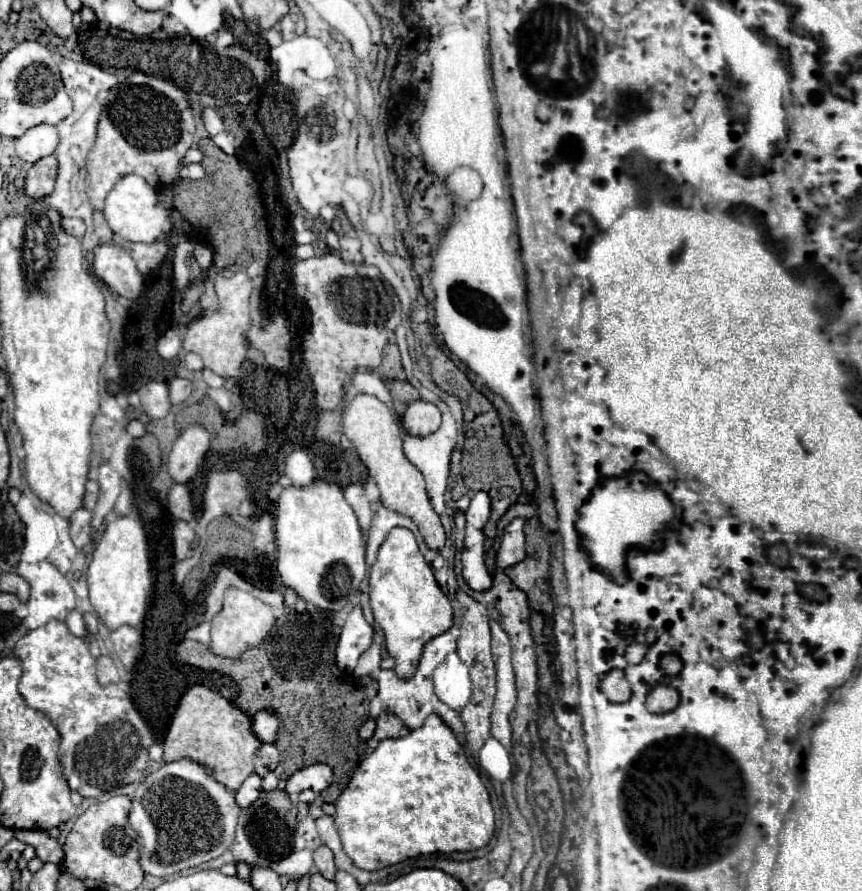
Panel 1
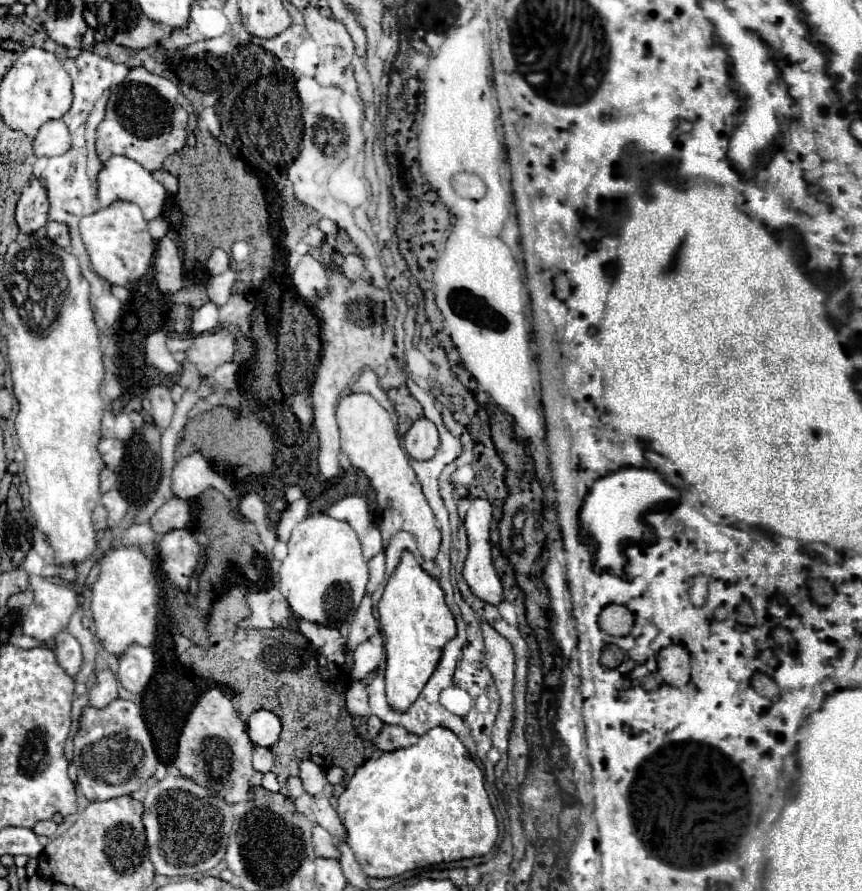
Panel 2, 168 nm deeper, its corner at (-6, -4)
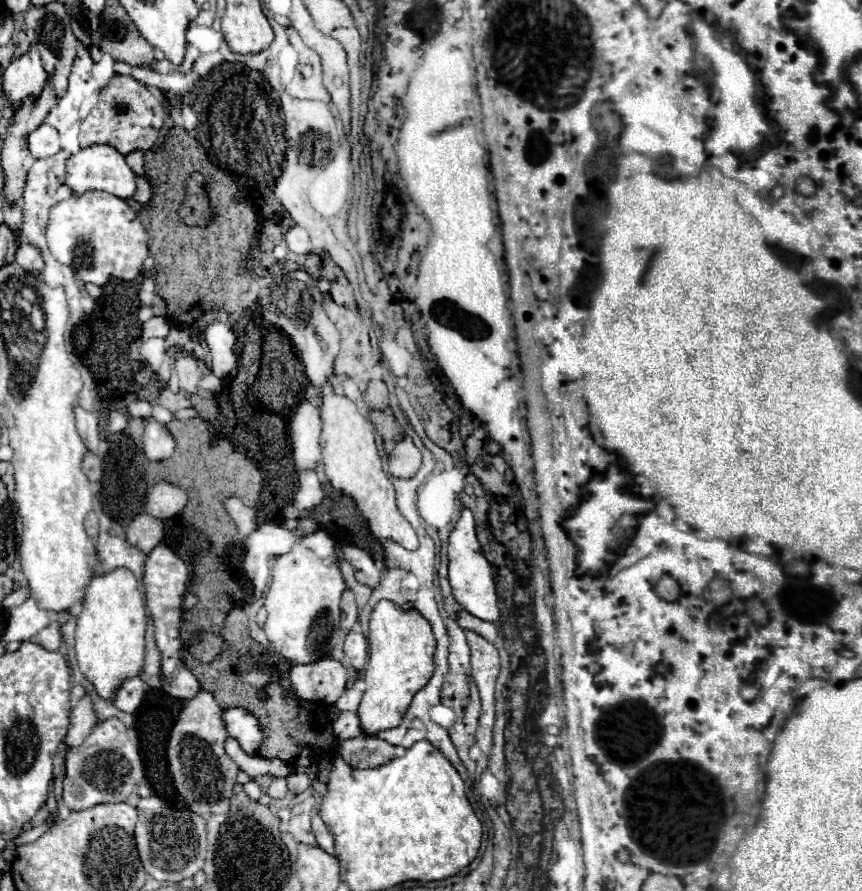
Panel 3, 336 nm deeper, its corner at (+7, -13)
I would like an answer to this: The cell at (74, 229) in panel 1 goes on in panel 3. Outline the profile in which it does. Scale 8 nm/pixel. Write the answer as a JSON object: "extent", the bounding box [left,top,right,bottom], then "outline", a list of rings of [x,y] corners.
{"extent":[16,244,44,272],"outline":[[[20,244],[20,250],[16,252],[16,264],[20,264],[24,270],[42,272],[44,258],[40,248],[36,248],[34,244]]]}

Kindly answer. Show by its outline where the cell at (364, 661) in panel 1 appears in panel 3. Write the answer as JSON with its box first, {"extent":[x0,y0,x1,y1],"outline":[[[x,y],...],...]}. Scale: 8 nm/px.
{"extent":[344,630,368,670],"outline":[[[352,630],[352,634],[348,634],[346,642],[344,642],[344,654],[346,654],[346,662],[352,668],[364,670],[364,666],[368,662],[368,642],[366,642],[364,634]]]}

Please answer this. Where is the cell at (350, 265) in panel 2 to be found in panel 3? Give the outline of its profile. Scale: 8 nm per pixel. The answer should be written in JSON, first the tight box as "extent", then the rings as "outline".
{"extent":[330,278,356,306],"outline":[[[344,278],[332,282],[330,296],[332,296],[338,304],[344,304],[344,306],[354,306],[354,304],[356,304],[354,294],[352,294],[352,288],[350,288],[350,284],[348,284]]]}

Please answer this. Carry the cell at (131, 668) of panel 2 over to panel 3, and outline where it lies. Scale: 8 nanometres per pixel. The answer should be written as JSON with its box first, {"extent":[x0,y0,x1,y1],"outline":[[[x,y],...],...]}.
{"extent":[112,676,146,712],"outline":[[[138,676],[126,678],[126,680],[116,688],[112,702],[114,702],[114,706],[116,706],[118,710],[134,712],[134,710],[140,706],[140,702],[142,702],[142,698],[144,698],[144,692],[146,692],[146,686],[144,686],[144,682],[142,682]]]}

